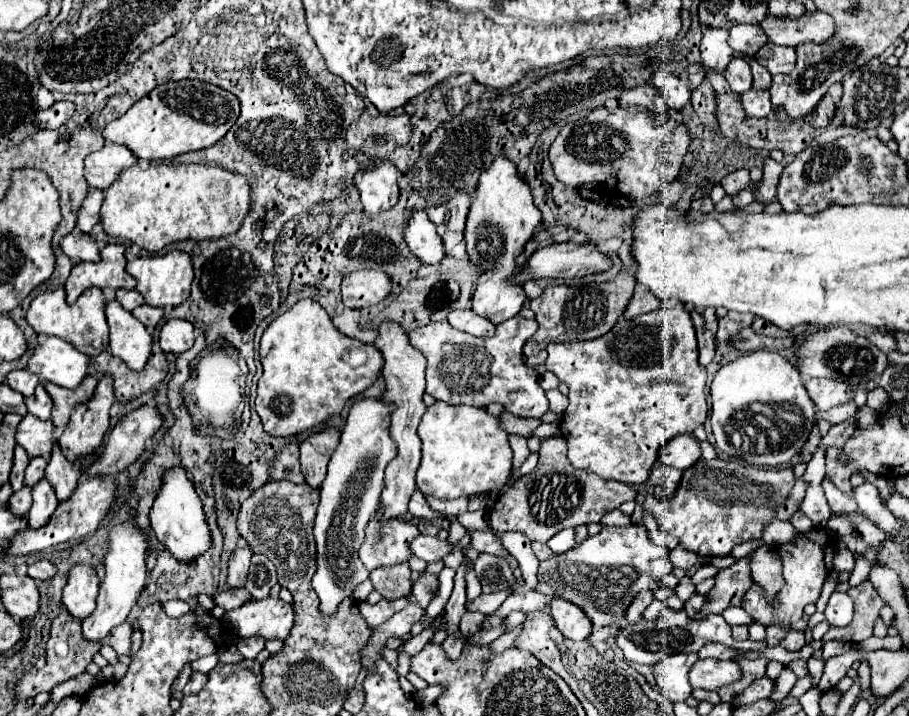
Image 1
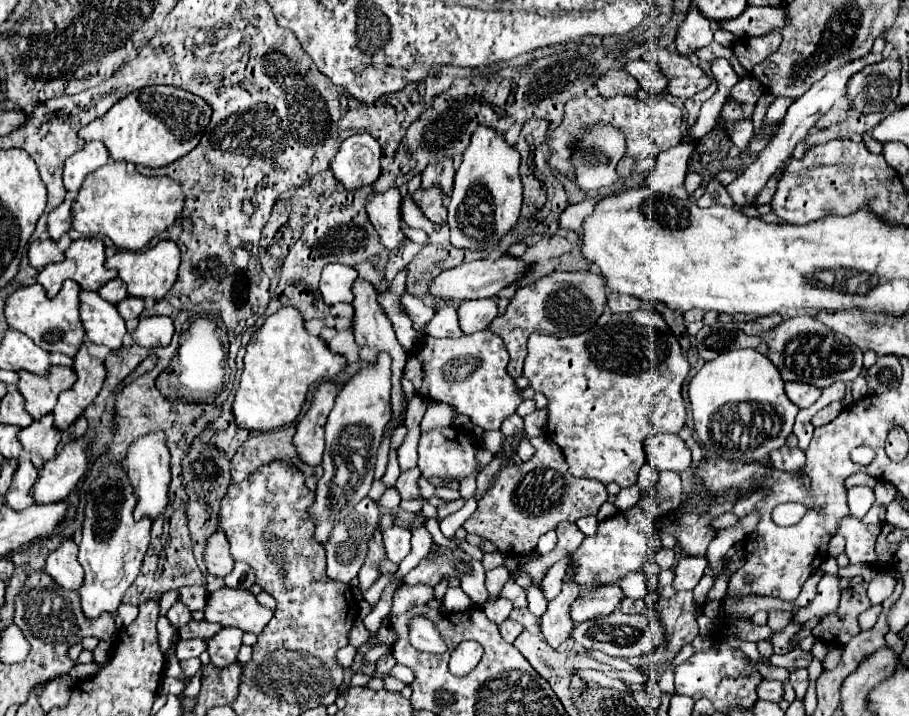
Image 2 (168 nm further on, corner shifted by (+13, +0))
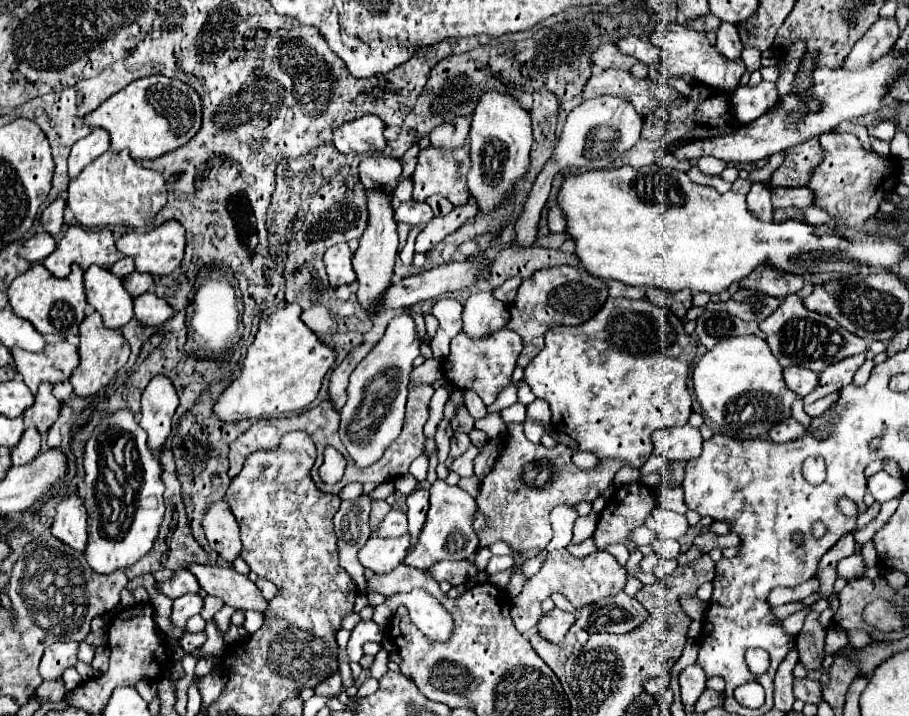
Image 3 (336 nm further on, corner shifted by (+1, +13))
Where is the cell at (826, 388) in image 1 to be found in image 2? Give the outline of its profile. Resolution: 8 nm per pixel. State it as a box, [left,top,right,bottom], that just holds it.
[785,382,821,408]

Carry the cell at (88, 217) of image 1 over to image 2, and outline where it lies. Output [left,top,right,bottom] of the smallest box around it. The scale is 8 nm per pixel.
[47,200,71,240]

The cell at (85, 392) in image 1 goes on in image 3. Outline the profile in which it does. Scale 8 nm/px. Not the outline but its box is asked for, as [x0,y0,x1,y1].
[11,341,79,393]

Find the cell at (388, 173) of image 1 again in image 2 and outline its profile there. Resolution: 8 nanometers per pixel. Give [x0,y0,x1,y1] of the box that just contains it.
[331,132,381,190]

